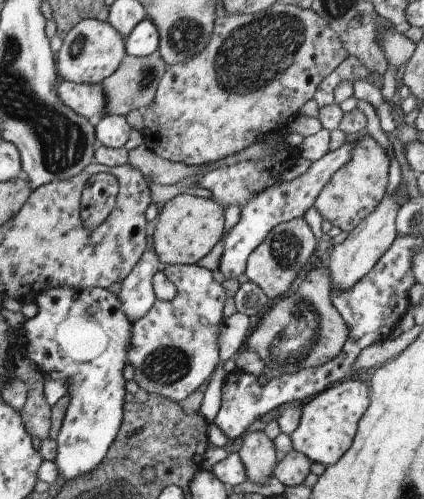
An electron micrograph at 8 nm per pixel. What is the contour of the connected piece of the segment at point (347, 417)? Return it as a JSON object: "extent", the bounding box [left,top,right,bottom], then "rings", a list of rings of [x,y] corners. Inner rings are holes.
{"extent":[288,378,368,466],"rings":[[[355,378],[343,380],[303,402],[298,426],[288,435],[293,450],[322,466],[334,464],[348,450],[358,421],[368,406],[367,389],[367,382]]]}

